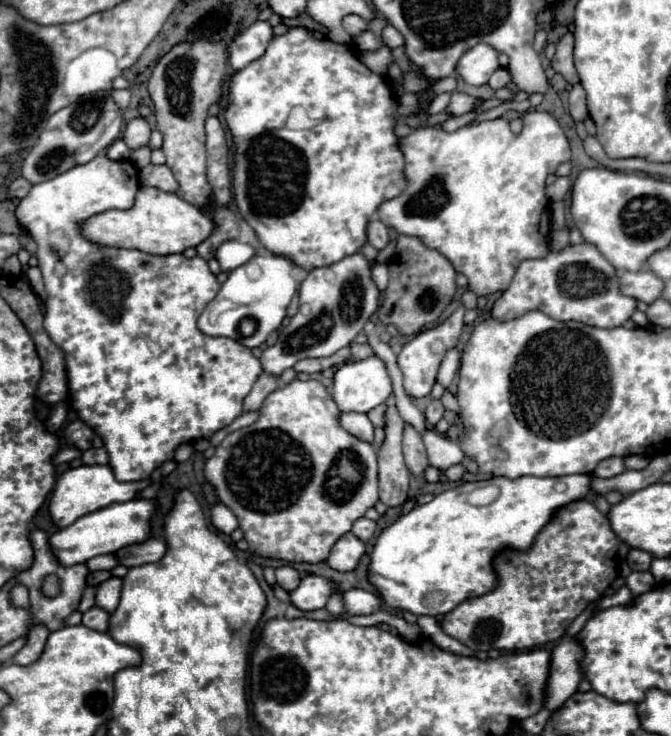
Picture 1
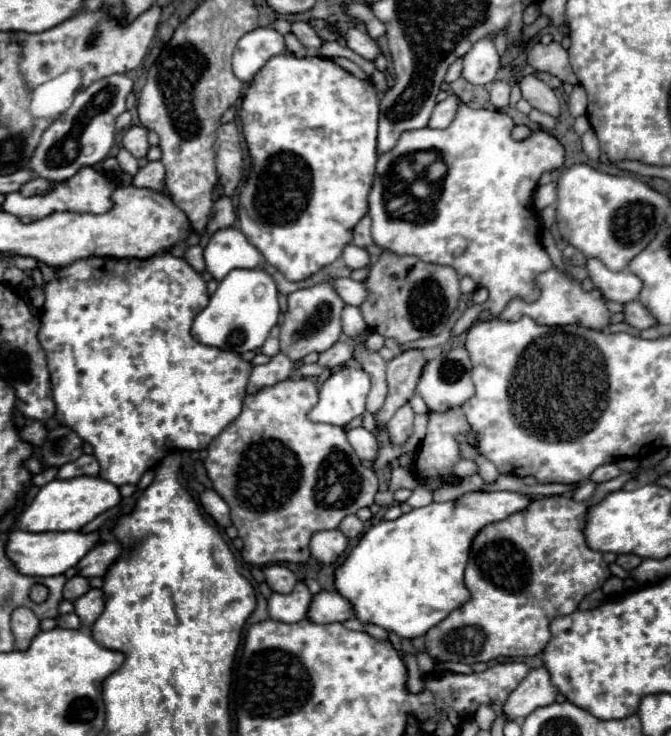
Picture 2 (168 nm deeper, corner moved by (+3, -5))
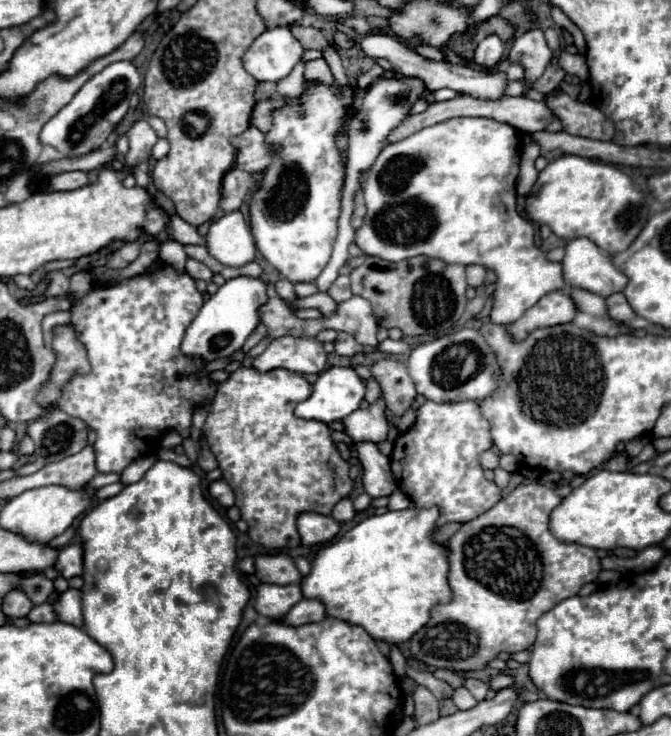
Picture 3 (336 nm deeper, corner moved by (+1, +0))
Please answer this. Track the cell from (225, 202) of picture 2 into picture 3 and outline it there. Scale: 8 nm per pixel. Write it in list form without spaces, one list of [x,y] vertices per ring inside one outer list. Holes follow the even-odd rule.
[[[230,170],[230,172],[224,176],[220,210],[224,210],[224,212],[240,210],[246,192],[248,192],[252,186],[254,186],[252,174],[246,174],[246,172],[240,172],[240,170]]]

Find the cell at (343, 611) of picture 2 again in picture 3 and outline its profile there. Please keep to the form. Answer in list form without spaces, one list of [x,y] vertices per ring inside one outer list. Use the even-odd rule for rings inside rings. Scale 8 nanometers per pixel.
[[[304,598],[282,620],[290,622],[292,626],[300,626],[300,624],[308,624],[308,622],[322,622],[326,616],[328,614],[326,614],[326,606],[324,606],[322,600],[318,600],[318,598],[308,600],[308,598]]]

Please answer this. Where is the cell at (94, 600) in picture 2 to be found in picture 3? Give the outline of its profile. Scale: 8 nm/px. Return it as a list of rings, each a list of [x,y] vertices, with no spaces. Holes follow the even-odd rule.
[[[68,588],[60,598],[58,602],[54,604],[54,610],[58,610],[58,618],[62,622],[70,622],[74,626],[82,626],[82,592],[80,590],[74,590],[74,588]]]

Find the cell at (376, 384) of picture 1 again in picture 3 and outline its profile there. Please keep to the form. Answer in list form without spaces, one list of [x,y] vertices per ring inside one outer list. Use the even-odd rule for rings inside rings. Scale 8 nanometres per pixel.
[[[328,368],[314,382],[310,398],[296,406],[296,414],[300,418],[320,420],[320,422],[326,422],[326,424],[330,424],[334,420],[344,420],[346,416],[350,416],[354,410],[360,408],[360,402],[364,400],[364,392],[366,392],[366,384],[356,374],[354,368]]]

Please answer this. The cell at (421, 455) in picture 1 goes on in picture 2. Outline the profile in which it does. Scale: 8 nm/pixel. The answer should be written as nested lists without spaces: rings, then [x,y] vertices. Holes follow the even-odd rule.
[[[404,403],[396,415],[388,421],[388,433],[390,433],[390,441],[402,445],[410,435],[412,435],[412,421],[414,421],[414,411],[410,407],[410,403]]]

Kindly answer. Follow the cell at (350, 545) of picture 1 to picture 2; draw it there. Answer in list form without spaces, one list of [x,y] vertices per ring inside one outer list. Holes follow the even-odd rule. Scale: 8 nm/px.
[[[316,531],[310,539],[310,555],[316,557],[320,563],[334,563],[336,557],[346,549],[348,539],[342,531]]]

